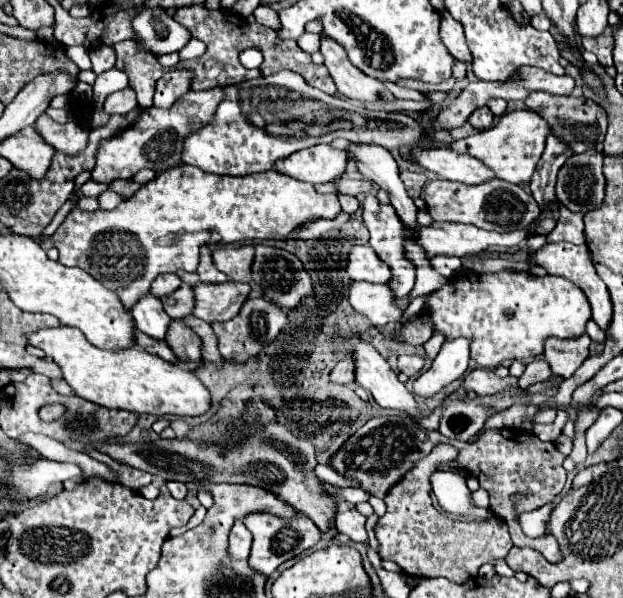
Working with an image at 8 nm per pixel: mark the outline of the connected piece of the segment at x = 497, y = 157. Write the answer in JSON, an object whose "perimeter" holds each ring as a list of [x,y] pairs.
{"perimeter":[[[512,111],[506,113],[494,127],[478,131],[476,135],[470,135],[466,139],[460,139],[452,143],[450,149],[458,153],[470,153],[482,163],[486,163],[500,179],[522,185],[530,181],[544,151],[548,133],[550,133],[548,123],[544,123],[544,119],[540,119],[540,115],[536,115],[534,111]]]}

